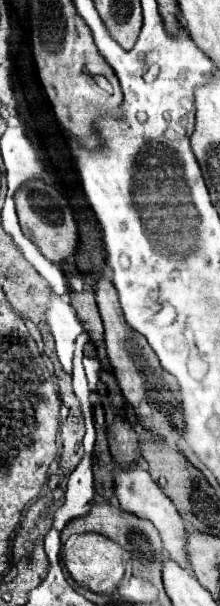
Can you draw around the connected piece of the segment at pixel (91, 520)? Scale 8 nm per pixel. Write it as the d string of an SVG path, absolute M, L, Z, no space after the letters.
M94 504L92 510L88 512L88 516L76 518L64 528L62 542L66 542L68 536L72 536L72 534L84 534L84 532L96 532L96 534L110 538L112 542L120 544L126 552L130 552L134 558L140 558L144 566L156 566L156 574L162 574L162 552L164 552L162 540L158 536L158 530L148 520L136 518L134 514L126 514L124 510L120 510L112 504Z

